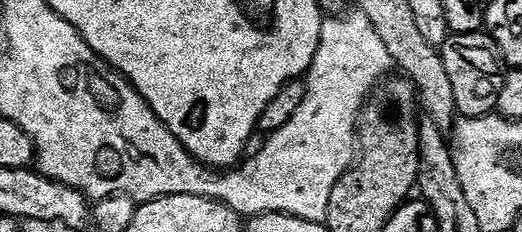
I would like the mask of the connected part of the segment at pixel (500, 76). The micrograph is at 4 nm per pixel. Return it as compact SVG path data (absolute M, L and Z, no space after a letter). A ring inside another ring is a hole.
M484 31L452 33L440 49L440 58L442 63L446 63L446 72L454 87L457 114L461 118L495 114L498 91L502 91L506 66L494 39Z

